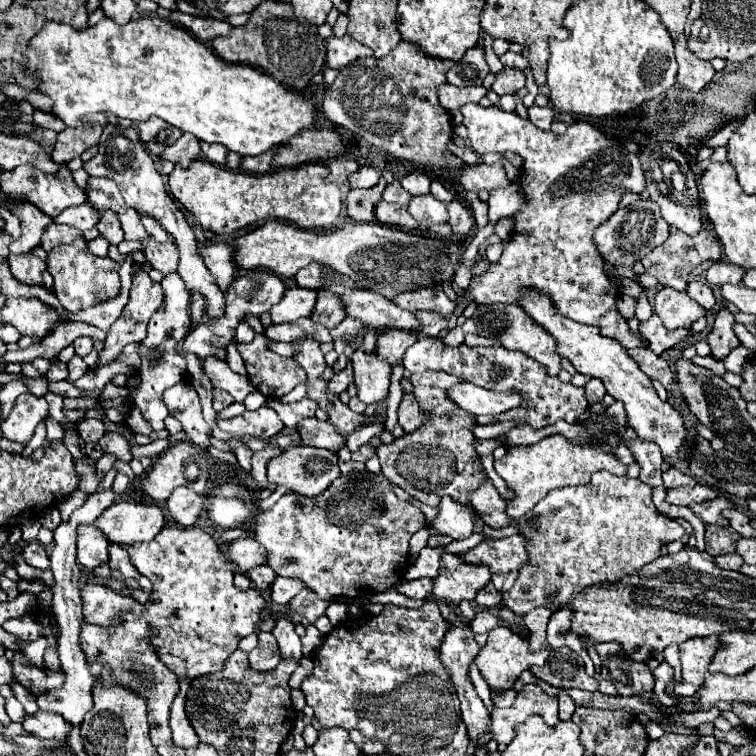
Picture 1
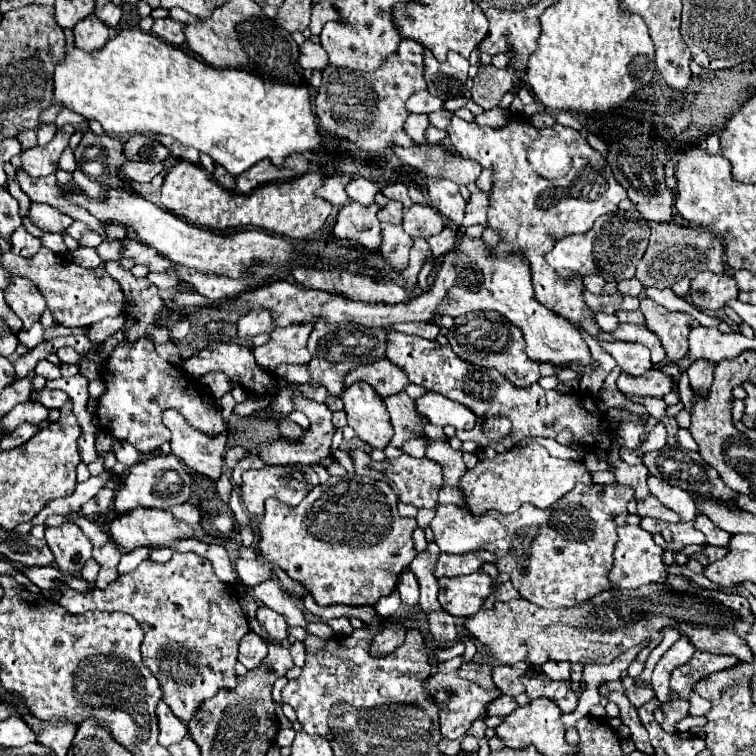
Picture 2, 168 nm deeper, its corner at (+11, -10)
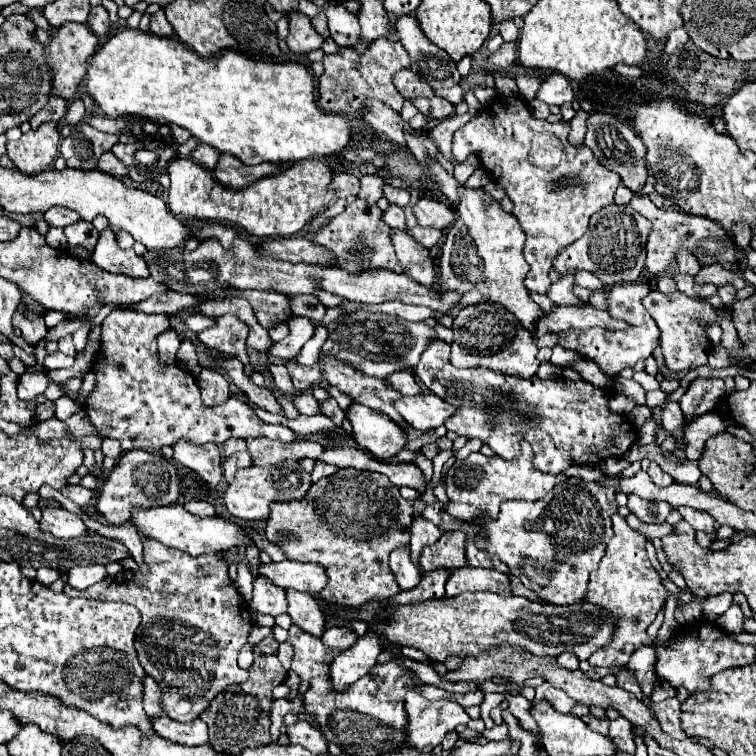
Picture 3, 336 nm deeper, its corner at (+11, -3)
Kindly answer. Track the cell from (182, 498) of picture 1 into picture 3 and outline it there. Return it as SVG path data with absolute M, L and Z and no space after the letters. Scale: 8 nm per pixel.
M193 500L193 502L187 502L183 504L183 508L195 516L215 516L215 508L209 504L209 502L201 502L201 500Z

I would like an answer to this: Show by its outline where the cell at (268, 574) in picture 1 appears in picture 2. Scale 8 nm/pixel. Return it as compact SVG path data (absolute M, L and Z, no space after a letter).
M271 579L269 583L261 583L261 585L253 587L251 595L259 603L263 603L263 605L271 607L273 611L285 615L289 627L303 627L303 629L307 629L309 623L307 623L307 619L303 615L303 609L297 605L297 601L293 597L287 595L287 591L281 587L281 583L277 579L275 581Z

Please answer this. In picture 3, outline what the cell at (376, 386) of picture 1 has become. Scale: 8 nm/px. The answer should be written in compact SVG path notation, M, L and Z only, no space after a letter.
M353 402L347 410L347 418L359 448L367 450L377 460L391 460L407 442L403 430L391 418L377 414L367 406Z

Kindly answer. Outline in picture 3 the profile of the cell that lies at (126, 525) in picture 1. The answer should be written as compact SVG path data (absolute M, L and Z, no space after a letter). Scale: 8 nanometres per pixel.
M157 506L157 508L133 508L131 524L137 528L141 538L153 538L165 546L179 548L189 552L191 556L213 554L217 550L229 550L239 544L249 544L251 536L245 534L237 524L223 518L197 518L189 514L183 506Z

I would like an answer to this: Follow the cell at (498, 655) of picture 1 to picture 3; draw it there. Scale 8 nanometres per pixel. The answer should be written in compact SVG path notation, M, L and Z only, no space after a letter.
M409 690L405 696L405 710L409 714L407 746L421 752L431 752L443 742L443 736L457 726L465 726L471 718L465 708L453 700L429 702L421 692Z

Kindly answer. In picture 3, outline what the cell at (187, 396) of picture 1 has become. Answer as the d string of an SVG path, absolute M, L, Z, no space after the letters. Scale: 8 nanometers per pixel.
M179 440L179 444L173 444L173 458L193 468L209 486L217 486L221 482L221 452L217 444L189 444L187 440Z

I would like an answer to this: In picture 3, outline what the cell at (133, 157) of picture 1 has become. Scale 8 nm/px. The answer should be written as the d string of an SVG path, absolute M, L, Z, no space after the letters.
M81 122L71 128L71 134L61 144L61 156L67 160L69 168L79 170L93 170L95 162L101 158L103 152L111 150L119 138L115 134L105 134Z

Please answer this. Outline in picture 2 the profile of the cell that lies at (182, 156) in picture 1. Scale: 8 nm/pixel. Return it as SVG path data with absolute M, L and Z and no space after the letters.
M127 161L119 167L119 175L123 179L129 179L129 181L149 183L155 175L163 173L163 169L165 169L163 163L133 163L133 161Z

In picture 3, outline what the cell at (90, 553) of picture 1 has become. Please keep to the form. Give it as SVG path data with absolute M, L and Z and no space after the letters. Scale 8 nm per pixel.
M43 508L43 518L39 522L41 530L51 532L55 538L77 538L81 536L87 528L83 520L65 508Z

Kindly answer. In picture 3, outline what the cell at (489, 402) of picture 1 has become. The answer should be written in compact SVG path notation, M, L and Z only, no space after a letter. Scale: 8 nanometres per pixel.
M431 392L421 396L403 396L401 400L395 400L395 410L417 430L435 430L453 416L453 412L457 412L457 408Z

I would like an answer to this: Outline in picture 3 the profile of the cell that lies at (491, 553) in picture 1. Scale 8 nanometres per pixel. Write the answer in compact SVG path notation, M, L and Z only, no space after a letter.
M463 530L443 532L443 536L437 540L437 544L423 550L423 554L421 554L423 570L427 570L427 572L437 570L437 568L457 570L457 568L467 566L465 544L467 544L467 534Z

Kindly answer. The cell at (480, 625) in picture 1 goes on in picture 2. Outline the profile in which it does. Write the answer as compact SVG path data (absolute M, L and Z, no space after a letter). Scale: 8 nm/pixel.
M458 642L452 647L439 649L436 655L436 659L439 662L450 660L456 656L462 655L464 650L465 650L464 644Z

